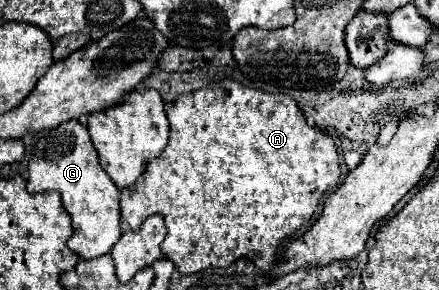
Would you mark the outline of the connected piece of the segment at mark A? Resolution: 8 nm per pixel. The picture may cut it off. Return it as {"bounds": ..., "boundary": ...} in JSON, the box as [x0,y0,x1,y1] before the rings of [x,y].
{"bounds":[120,80,340,274],"boundary":[[[226,80],[226,84],[220,86],[210,86],[210,88],[200,88],[196,92],[190,94],[182,94],[176,98],[174,106],[168,110],[168,122],[170,122],[170,140],[168,146],[164,148],[164,152],[148,162],[146,170],[142,172],[142,176],[128,188],[122,188],[120,192],[120,208],[122,208],[122,224],[130,230],[140,228],[140,224],[146,220],[146,216],[152,214],[162,214],[166,220],[166,238],[162,242],[162,252],[166,254],[166,258],[170,258],[176,264],[176,270],[180,274],[194,274],[212,266],[230,266],[234,260],[238,258],[248,258],[252,260],[260,270],[272,270],[276,266],[276,256],[278,256],[278,248],[282,246],[282,242],[292,236],[296,230],[300,230],[316,212],[320,200],[334,190],[334,186],[340,184],[340,158],[338,158],[338,148],[334,138],[318,126],[310,126],[302,114],[302,110],[296,106],[296,102],[288,96],[288,94],[272,94],[272,92],[264,92],[264,90],[254,90],[254,88],[246,88],[244,84],[236,82],[236,80]]]}

